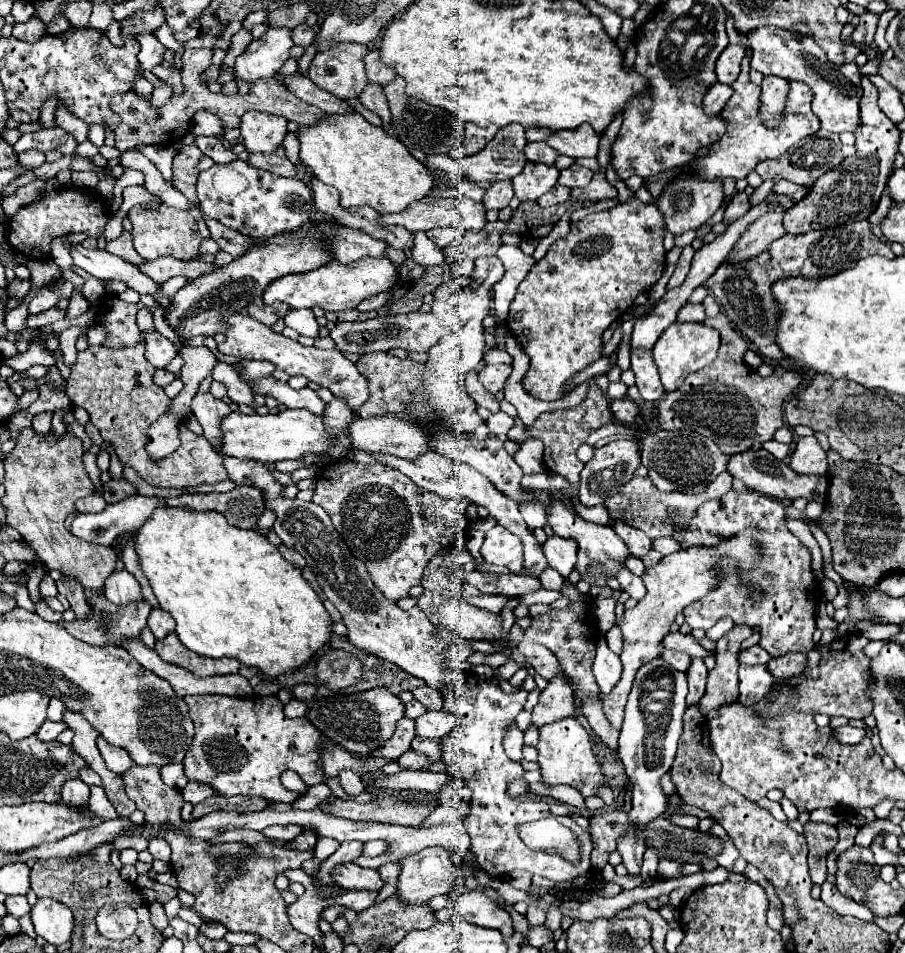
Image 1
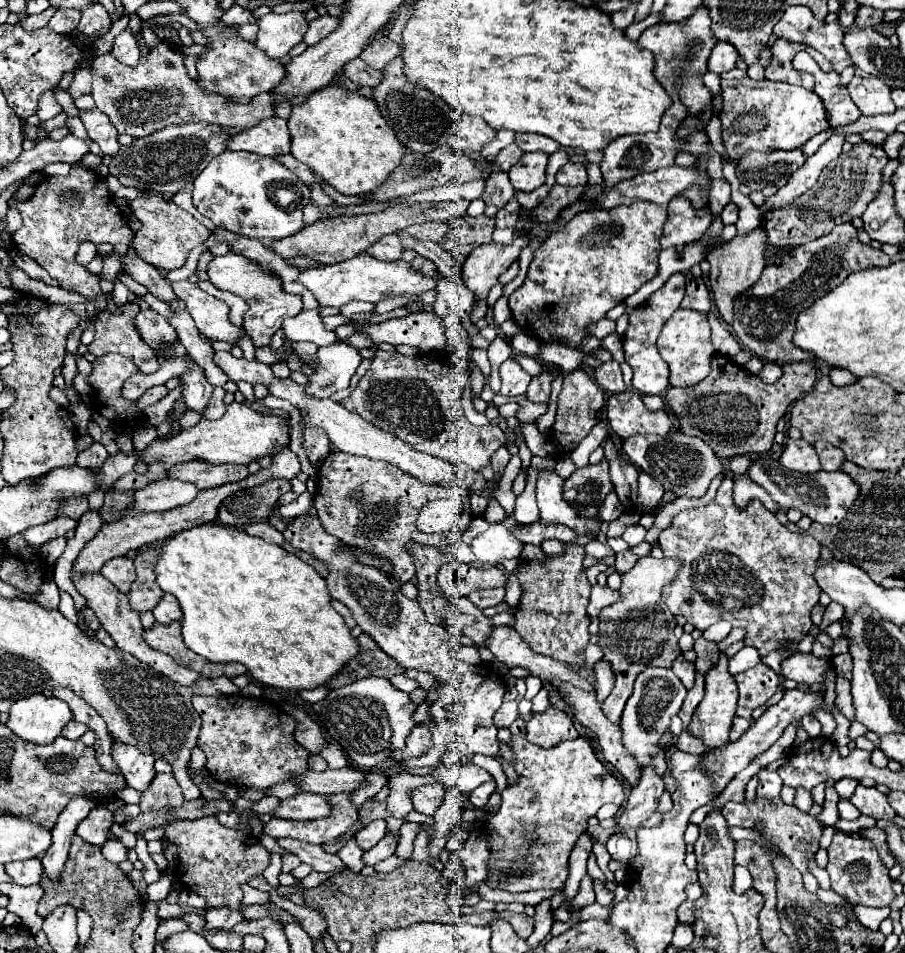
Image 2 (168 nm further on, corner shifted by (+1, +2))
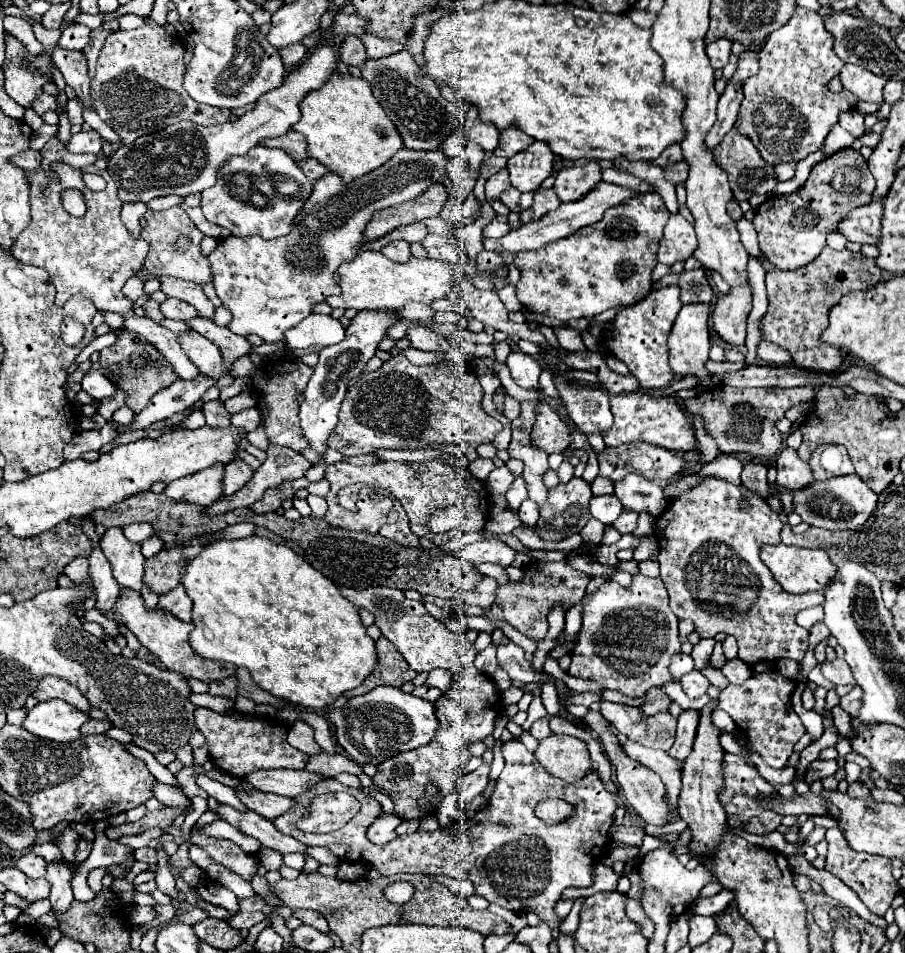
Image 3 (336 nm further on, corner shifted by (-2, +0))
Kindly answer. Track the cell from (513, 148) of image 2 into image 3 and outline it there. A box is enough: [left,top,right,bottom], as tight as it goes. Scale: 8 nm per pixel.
[480,156,506,180]

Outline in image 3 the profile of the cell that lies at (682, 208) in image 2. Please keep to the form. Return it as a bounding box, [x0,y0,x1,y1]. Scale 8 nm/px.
[656,214,696,266]

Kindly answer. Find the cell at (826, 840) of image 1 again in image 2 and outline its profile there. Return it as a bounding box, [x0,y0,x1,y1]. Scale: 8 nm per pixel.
[721,798,825,874]

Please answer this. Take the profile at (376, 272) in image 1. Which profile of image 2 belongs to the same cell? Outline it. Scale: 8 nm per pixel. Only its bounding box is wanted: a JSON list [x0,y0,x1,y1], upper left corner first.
[297,252,437,306]

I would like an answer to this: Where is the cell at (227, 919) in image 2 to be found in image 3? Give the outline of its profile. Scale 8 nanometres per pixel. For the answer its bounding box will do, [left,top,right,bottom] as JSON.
[228,912,266,930]

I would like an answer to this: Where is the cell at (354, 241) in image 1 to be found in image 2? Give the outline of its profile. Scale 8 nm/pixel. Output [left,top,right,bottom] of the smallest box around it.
[367,234,401,262]

